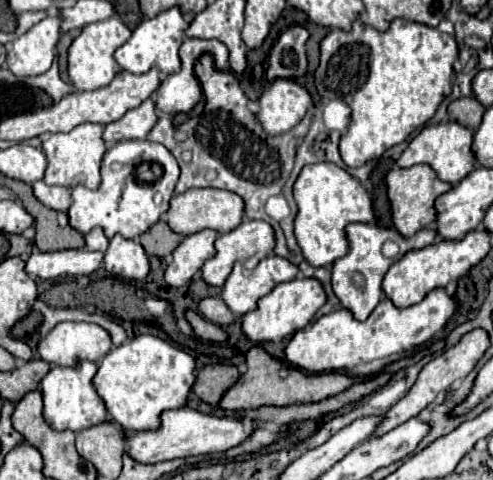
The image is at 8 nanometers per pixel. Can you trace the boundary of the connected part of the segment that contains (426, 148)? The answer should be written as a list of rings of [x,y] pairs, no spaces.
[[[445,123],[445,125],[427,125],[421,129],[421,133],[417,137],[413,137],[413,141],[407,145],[407,149],[401,153],[401,157],[397,159],[399,167],[413,167],[417,163],[427,163],[431,165],[441,181],[447,183],[459,183],[461,179],[465,179],[473,167],[475,167],[475,151],[473,151],[473,131],[469,131],[469,127],[463,127],[459,123]]]

